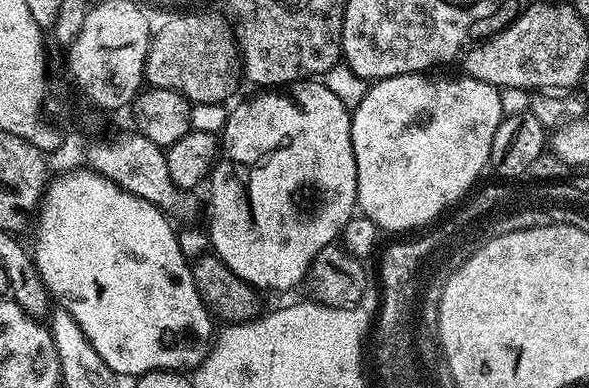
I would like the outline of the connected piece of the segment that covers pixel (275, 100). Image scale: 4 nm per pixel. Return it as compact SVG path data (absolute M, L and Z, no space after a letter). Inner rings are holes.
M322 80L295 82L289 87L288 93L290 93L290 98L286 92L258 92L255 98L240 103L227 116L226 127L223 128L222 134L220 133L220 150L230 150L230 154L234 154L234 158L238 158L238 162L242 162L242 166L246 166L246 170L254 170L254 174L250 174L250 226L246 226L246 222L242 222L242 230L246 230L246 234L242 234L242 238L246 238L246 242L242 242L242 278L250 286L262 292L264 290L290 290L297 282L299 285L309 272L316 252L320 252L320 248L331 245L341 235L344 224L351 214L355 213L358 201L356 156L350 135L351 111L341 102L339 96L325 86ZM254 238L270 238L270 266L258 266L258 258L254 258L254 254L246 254L246 246L258 246L258 242L254 242Z

